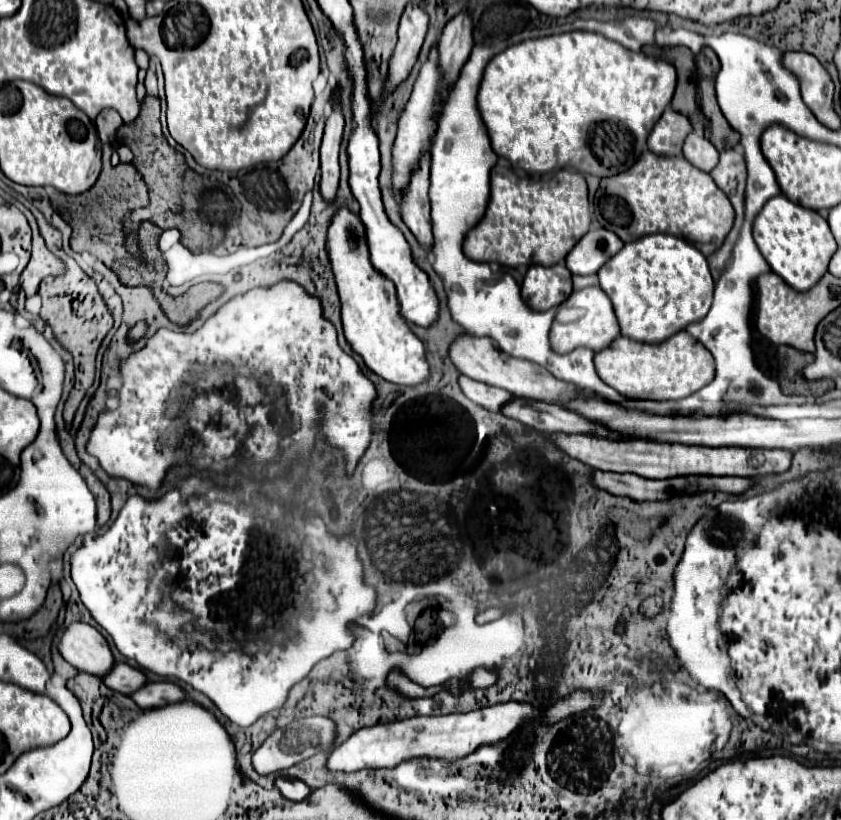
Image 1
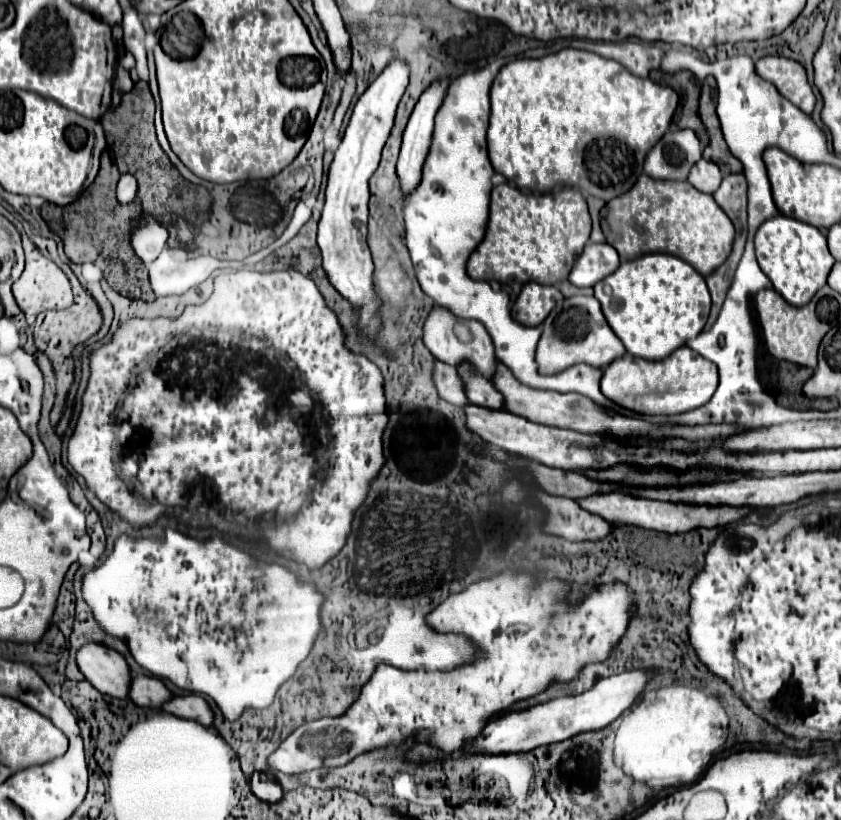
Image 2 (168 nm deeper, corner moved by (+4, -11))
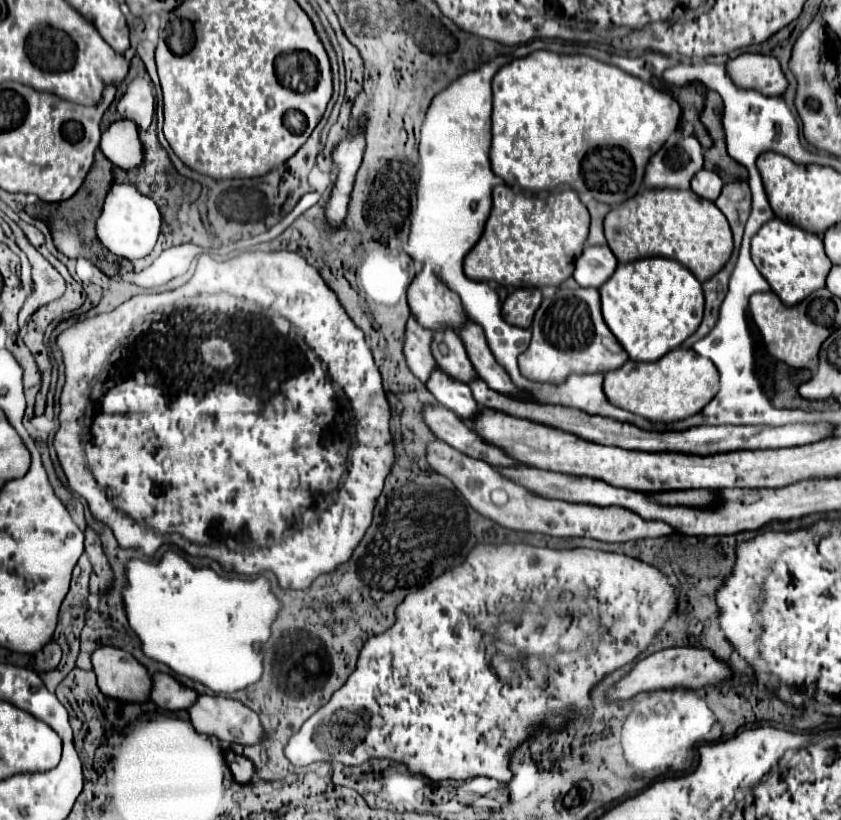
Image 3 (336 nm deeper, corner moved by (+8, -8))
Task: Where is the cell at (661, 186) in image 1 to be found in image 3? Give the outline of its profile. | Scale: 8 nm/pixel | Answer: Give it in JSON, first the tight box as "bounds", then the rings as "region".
{"bounds":[604,189,732,283],"region":[[[646,189],[638,193],[606,215],[604,235],[620,263],[638,261],[642,257],[674,259],[684,263],[700,283],[714,277],[732,255],[732,231],[726,217],[712,201],[694,195],[690,189]]]}

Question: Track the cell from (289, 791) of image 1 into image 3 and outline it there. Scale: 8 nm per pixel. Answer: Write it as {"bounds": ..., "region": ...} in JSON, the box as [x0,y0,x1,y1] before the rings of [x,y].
{"bounds":[224,747,254,783],"region":[[[224,747],[224,757],[226,757],[226,763],[228,763],[228,769],[232,771],[234,779],[240,781],[240,783],[248,783],[254,775],[254,765],[250,759],[242,757],[242,755],[236,755],[230,747]]]}

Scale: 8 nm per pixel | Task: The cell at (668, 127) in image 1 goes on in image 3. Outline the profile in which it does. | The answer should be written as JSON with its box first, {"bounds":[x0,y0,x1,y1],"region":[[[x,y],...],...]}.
{"bounds":[644,137,704,189],"region":[[[672,137],[664,143],[664,147],[650,159],[644,175],[646,189],[690,189],[690,181],[696,171],[702,169],[704,157],[702,147],[696,137]]]}

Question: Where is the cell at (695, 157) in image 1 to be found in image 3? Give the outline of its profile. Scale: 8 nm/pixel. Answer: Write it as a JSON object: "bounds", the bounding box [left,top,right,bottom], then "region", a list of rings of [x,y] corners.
{"bounds":[692,169,724,201],"region":[[[706,169],[698,171],[698,173],[694,175],[694,179],[692,179],[692,191],[694,191],[696,195],[708,199],[708,201],[718,199],[718,195],[720,195],[720,191],[722,191],[722,185],[724,185],[722,179],[720,179],[714,171],[706,171]]]}

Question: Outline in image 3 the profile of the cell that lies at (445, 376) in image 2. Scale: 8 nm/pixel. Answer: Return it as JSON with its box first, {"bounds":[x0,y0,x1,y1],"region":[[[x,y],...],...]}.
{"bounds":[404,313,436,383],"region":[[[410,313],[410,319],[406,321],[406,335],[404,335],[404,357],[410,371],[426,383],[432,369],[436,367],[436,361],[430,351],[432,333],[426,331],[426,327],[418,327],[418,321]]]}

